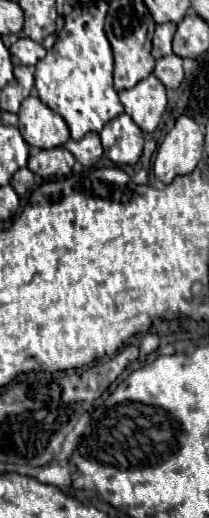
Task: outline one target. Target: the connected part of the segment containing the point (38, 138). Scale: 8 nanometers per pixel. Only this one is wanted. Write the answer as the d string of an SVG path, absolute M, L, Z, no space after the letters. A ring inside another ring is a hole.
M30 95L22 101L18 119L18 129L30 147L54 149L62 147L70 139L70 129L66 121L56 111L40 103L36 95Z

